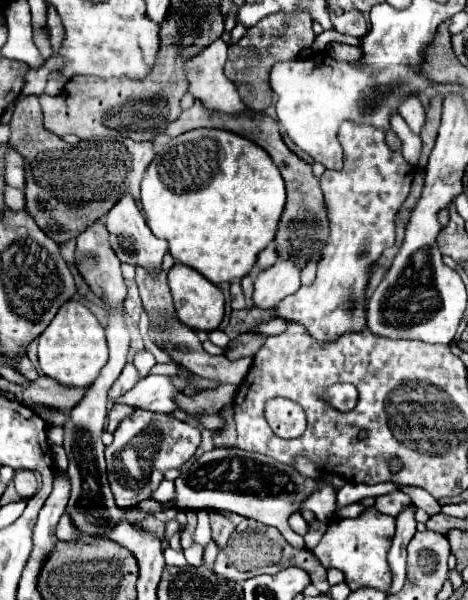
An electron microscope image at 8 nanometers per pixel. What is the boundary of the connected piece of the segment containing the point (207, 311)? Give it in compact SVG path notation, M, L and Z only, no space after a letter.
M174 264L172 270L168 272L168 286L170 286L174 308L176 308L176 318L184 326L192 330L204 330L204 332L216 330L220 326L224 316L224 296L216 284L206 280L194 268L188 268L184 264Z

